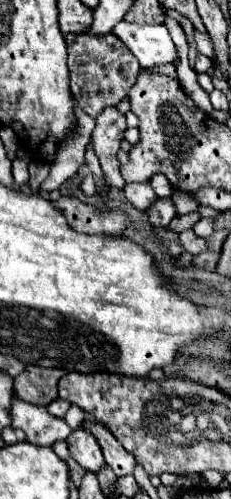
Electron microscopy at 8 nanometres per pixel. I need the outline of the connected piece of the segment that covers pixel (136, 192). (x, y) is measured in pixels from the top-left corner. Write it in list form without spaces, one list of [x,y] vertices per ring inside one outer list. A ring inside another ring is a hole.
[[[127,184],[125,196],[137,210],[147,210],[153,202],[157,202],[157,194],[149,184]]]

